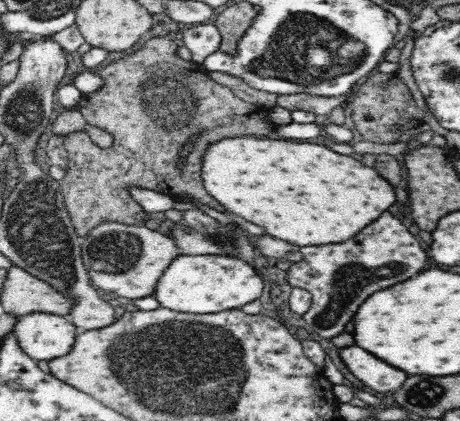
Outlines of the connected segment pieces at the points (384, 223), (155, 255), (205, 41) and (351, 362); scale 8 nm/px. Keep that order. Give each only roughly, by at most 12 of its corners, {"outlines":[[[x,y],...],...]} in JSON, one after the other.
{"outlines":[[[388,210],[344,242],[300,248],[286,282],[327,339],[428,250]],[[100,222],[82,238],[92,285],[151,296],[178,256],[145,225]],[[215,24],[193,25],[182,41],[192,60],[202,64],[220,51]],[[358,346],[342,362],[376,392],[394,390],[406,378]]]}

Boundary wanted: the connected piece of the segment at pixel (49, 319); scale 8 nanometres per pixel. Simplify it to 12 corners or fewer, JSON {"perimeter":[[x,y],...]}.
{"perimeter":[[65,316],[18,317],[11,331],[36,361],[66,354],[79,330]]}

